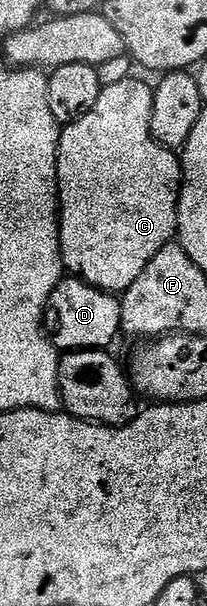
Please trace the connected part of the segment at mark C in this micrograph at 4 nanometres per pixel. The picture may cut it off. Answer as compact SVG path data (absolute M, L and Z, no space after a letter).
M137 76L120 80L120 84L102 87L96 104L80 120L65 123L58 135L58 235L60 236L60 252L62 253L63 267L73 277L83 278L101 290L109 290L111 294L121 295L132 284L136 284L136 276L148 268L148 260L160 252L160 248L171 245L178 233L178 194L182 190L182 163L179 155L169 146L160 146L152 136L152 100L154 92L151 83L141 82Z

